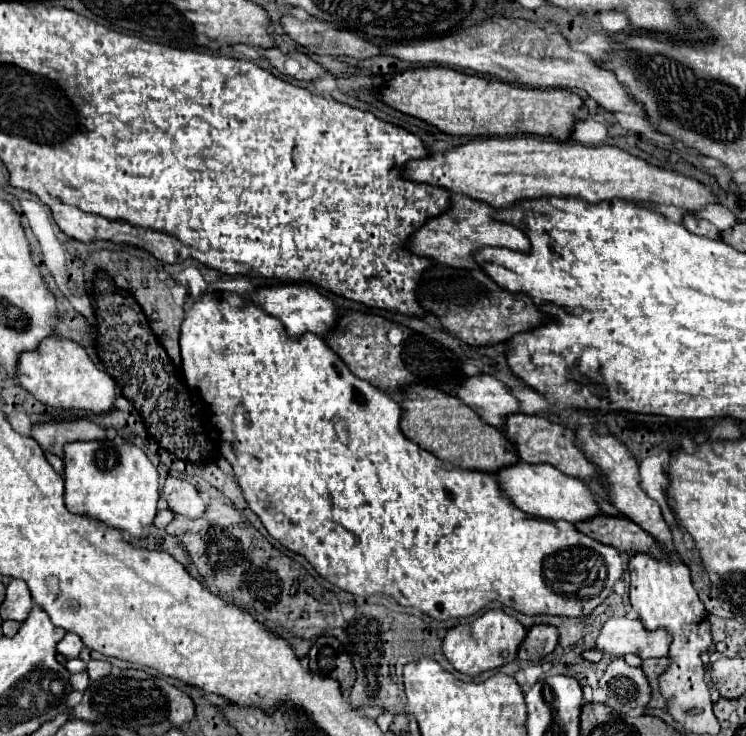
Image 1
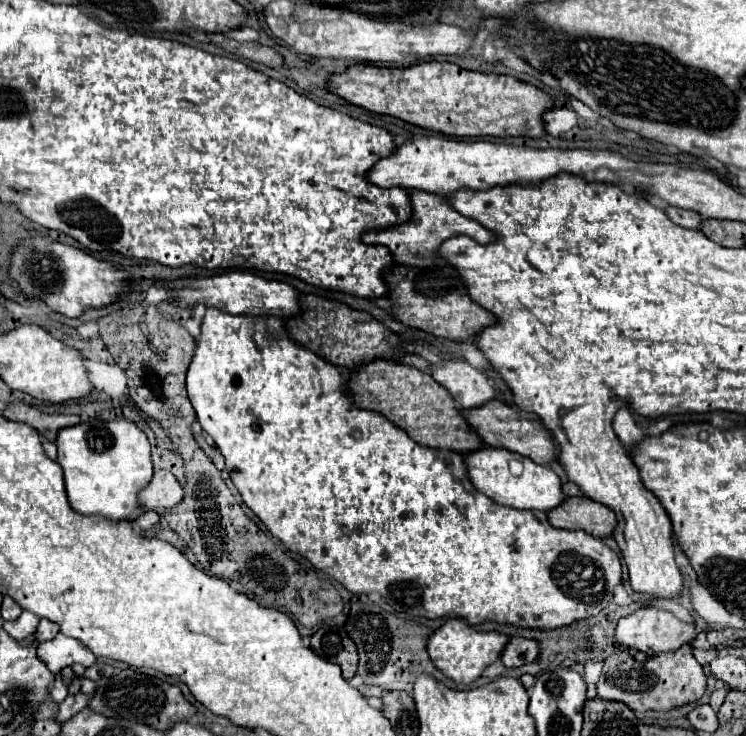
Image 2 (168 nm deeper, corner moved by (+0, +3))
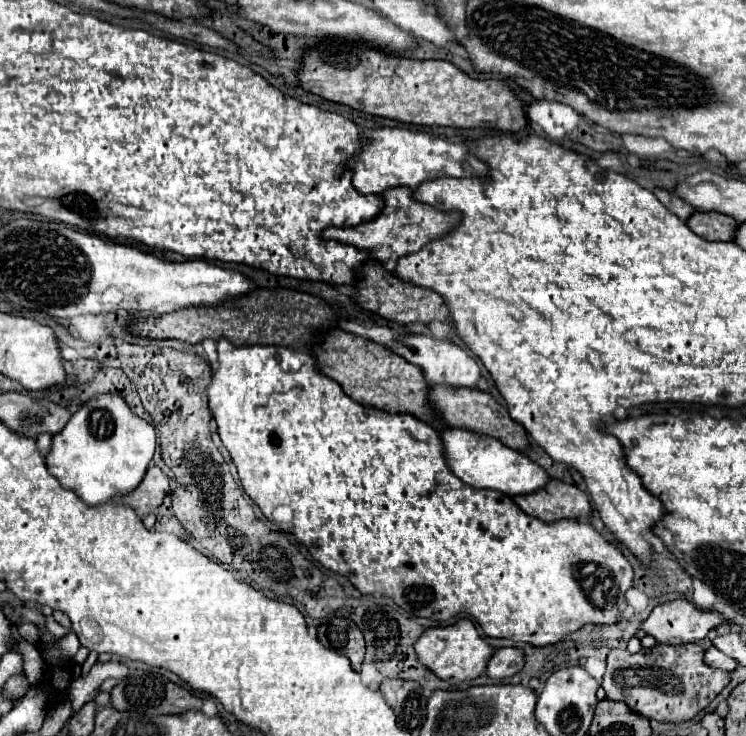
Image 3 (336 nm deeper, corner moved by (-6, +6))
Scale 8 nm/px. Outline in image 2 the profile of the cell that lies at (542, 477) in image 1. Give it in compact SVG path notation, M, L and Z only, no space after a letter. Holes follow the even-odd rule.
M484 445L484 451L476 451L476 455L464 455L464 463L472 485L500 505L508 505L514 509L550 511L566 499L566 495L562 493L562 483L550 467L538 465L528 457L506 451L504 447L498 449Z

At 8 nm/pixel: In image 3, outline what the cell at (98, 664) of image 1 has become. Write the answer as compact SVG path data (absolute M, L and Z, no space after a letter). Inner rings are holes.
M118 660L96 662L86 676L80 676L78 680L72 680L72 684L68 688L68 698L72 702L72 710L78 712L86 702L94 700L94 696L98 694L100 684L106 678L122 680L126 674L128 674L128 668L122 662L118 662Z

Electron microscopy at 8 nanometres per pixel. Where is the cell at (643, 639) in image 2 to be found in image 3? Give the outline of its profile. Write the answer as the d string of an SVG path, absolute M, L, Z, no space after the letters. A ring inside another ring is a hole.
M678 598L654 606L650 616L642 622L640 630L656 638L656 642L682 646L706 638L706 634L718 624L722 624L720 614L698 610L688 600Z

